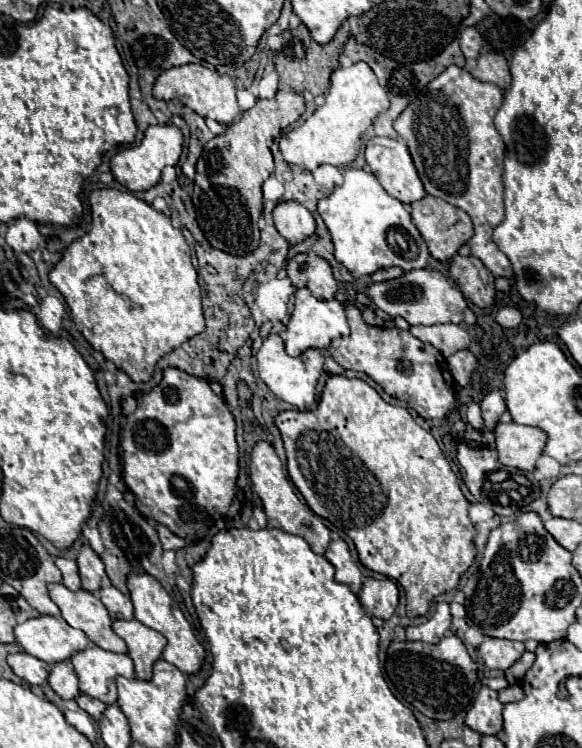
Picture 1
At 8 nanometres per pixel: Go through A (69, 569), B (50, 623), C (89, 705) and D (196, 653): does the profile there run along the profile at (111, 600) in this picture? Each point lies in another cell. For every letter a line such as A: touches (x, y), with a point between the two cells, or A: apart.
A: apart
B: apart
C: apart
D: touches (132, 606)

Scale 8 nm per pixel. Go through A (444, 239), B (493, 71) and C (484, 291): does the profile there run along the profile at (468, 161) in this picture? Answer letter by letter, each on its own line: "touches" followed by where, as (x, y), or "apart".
A: touches (459, 209)
B: touches (485, 81)
C: touches (484, 265)

